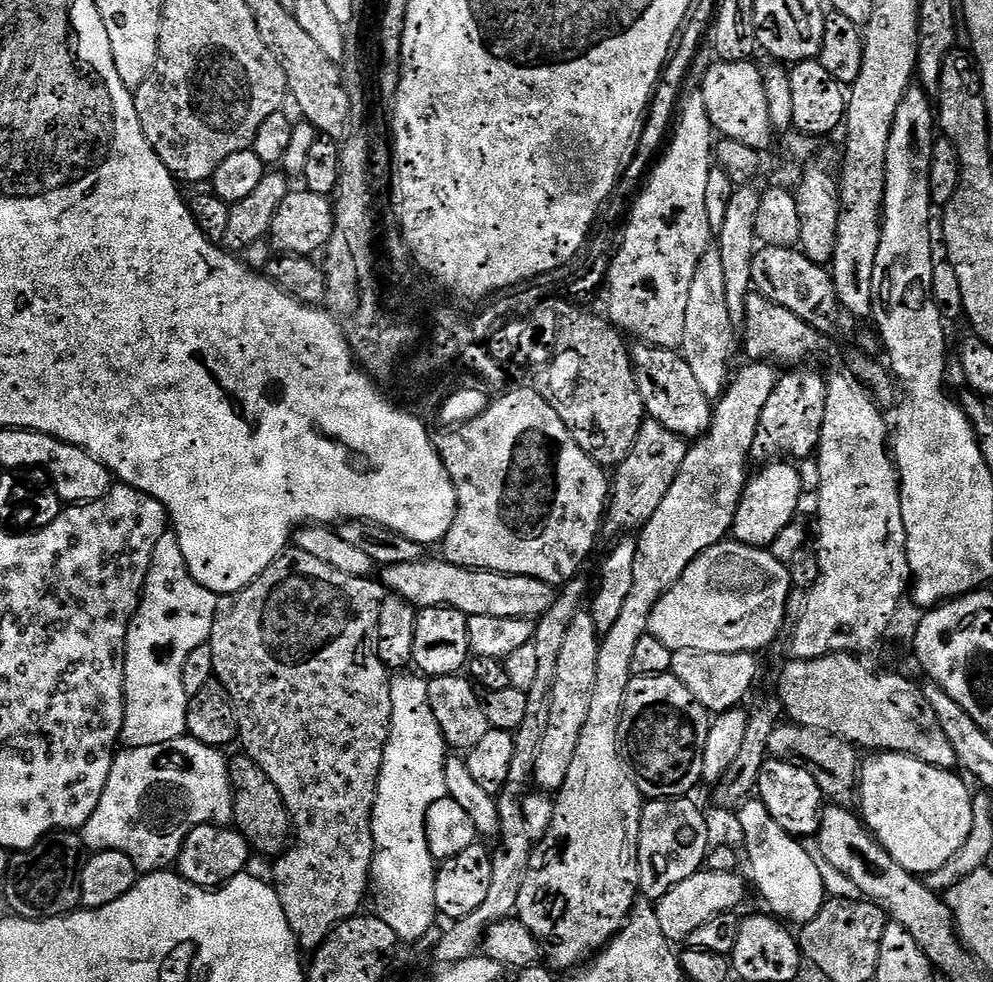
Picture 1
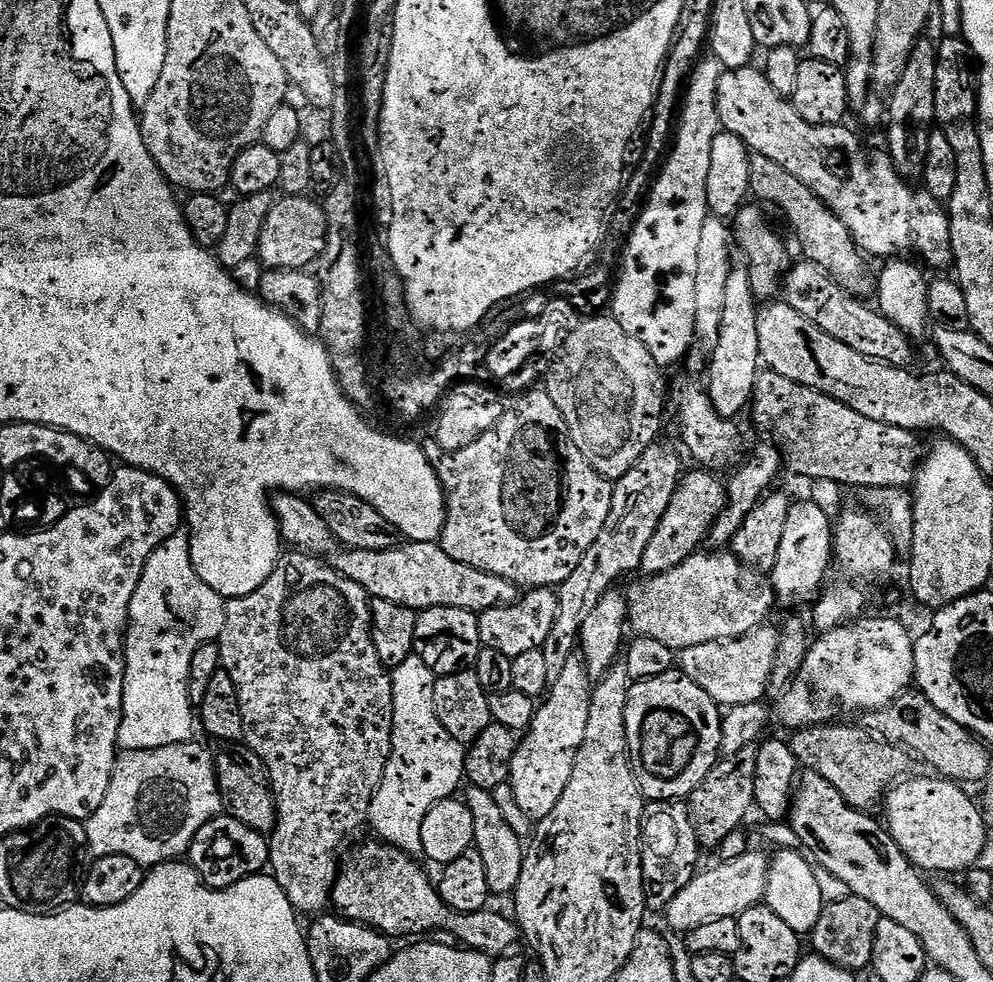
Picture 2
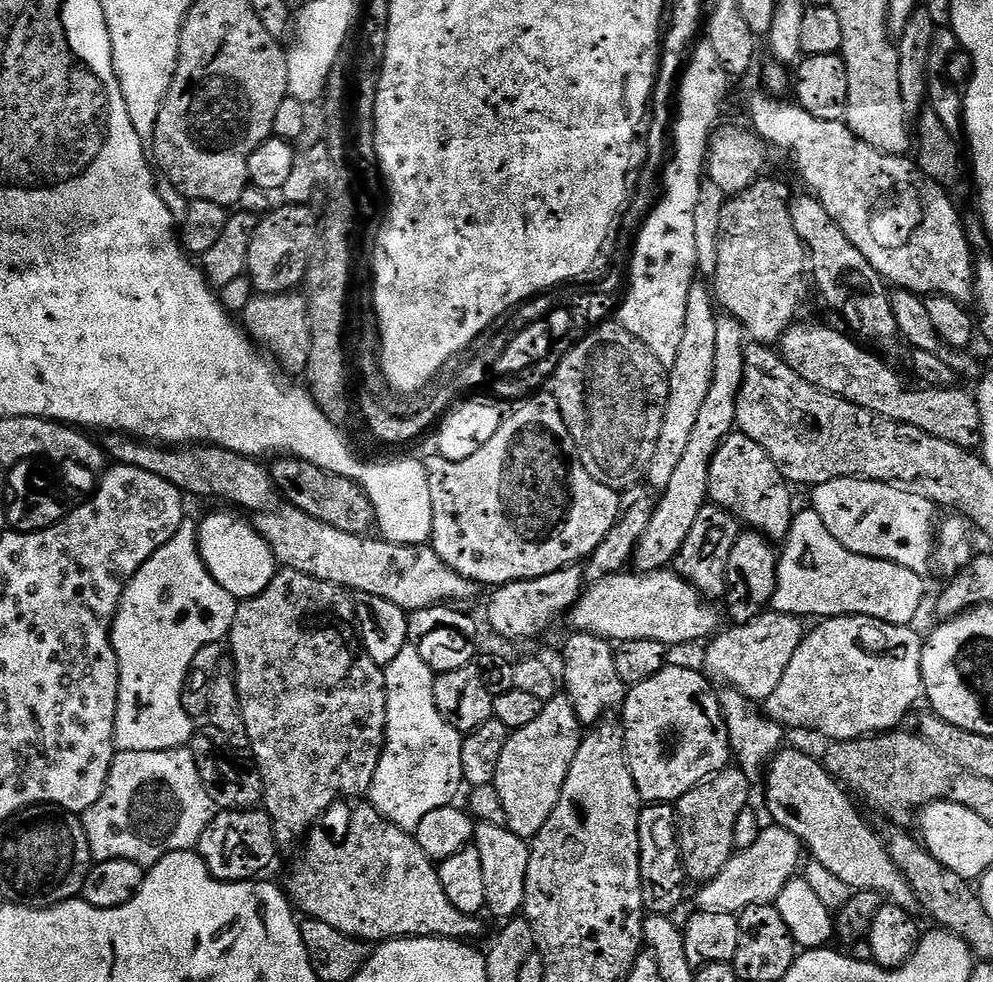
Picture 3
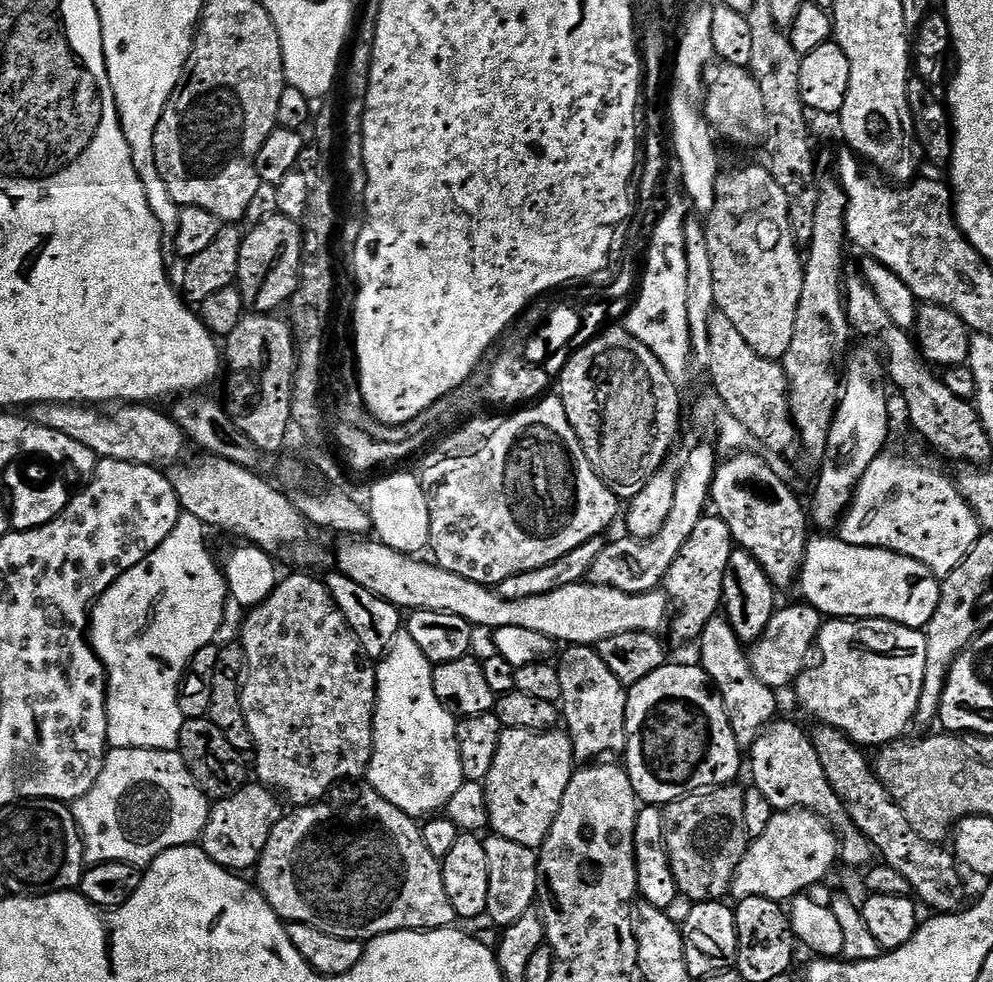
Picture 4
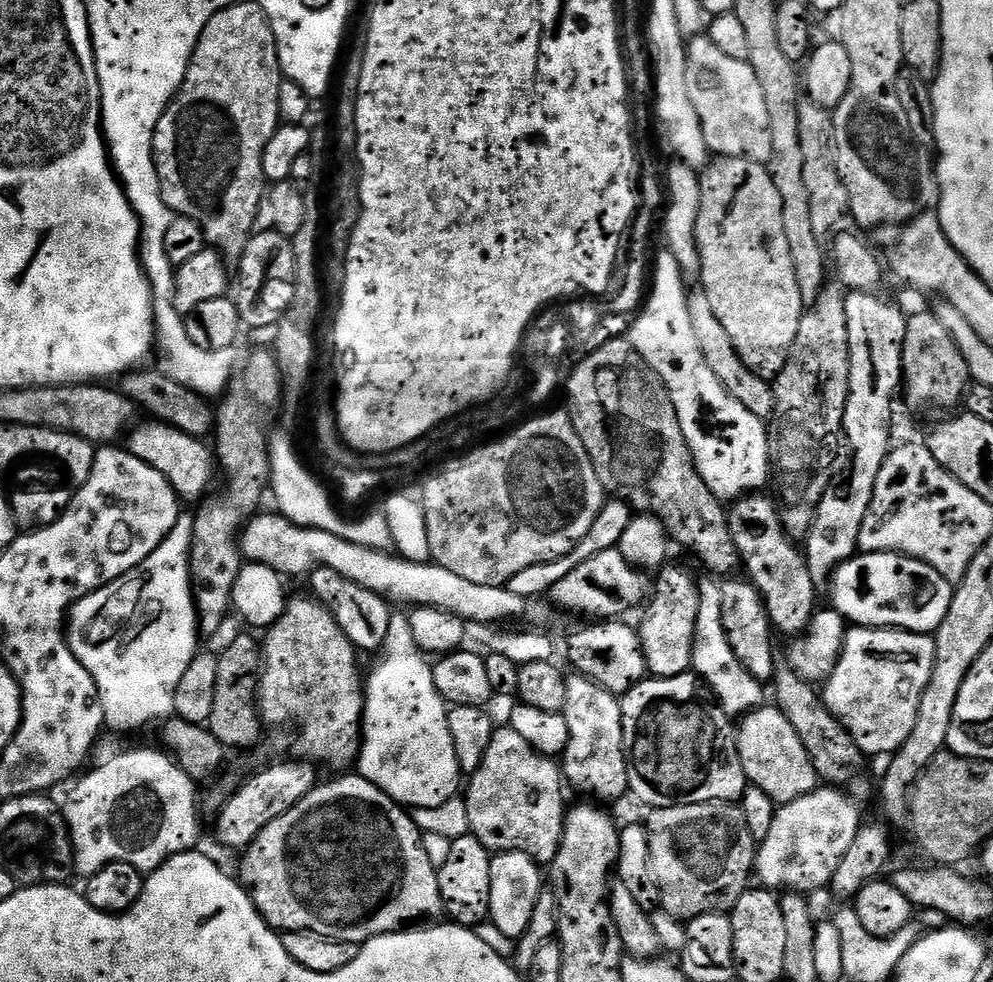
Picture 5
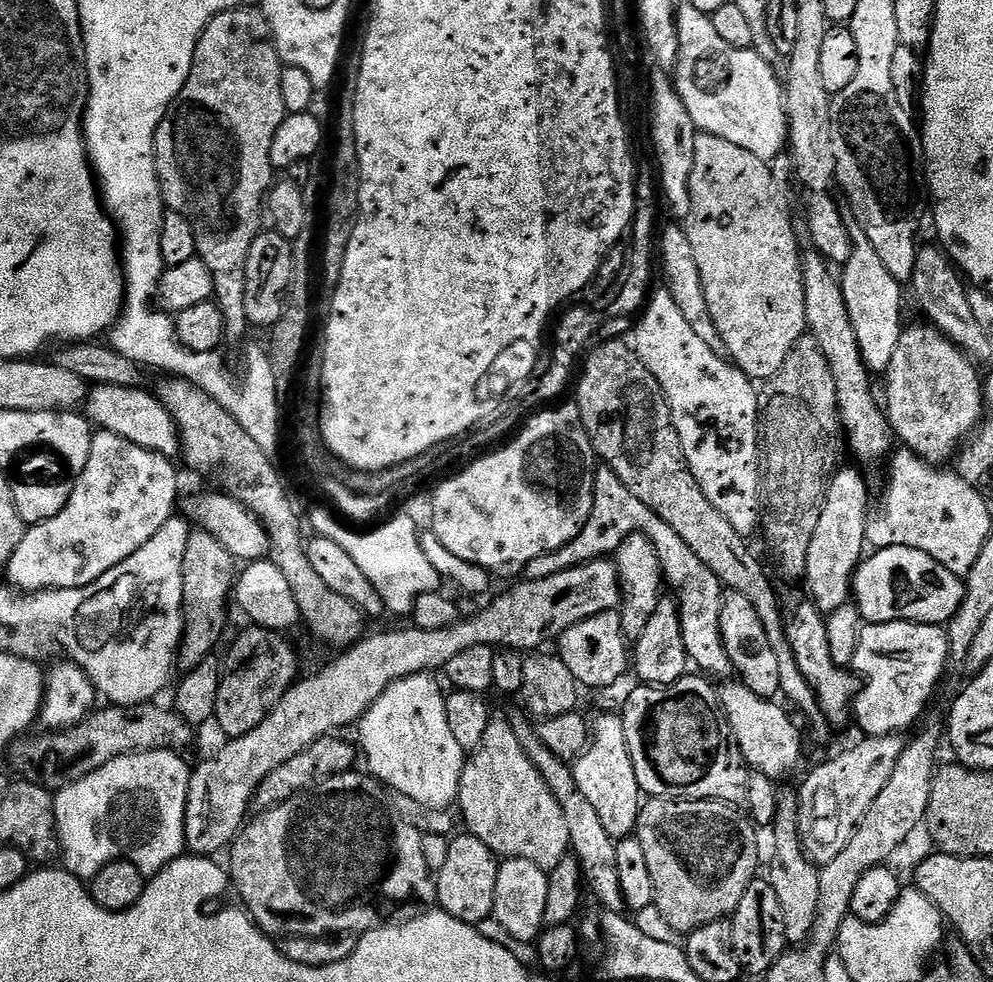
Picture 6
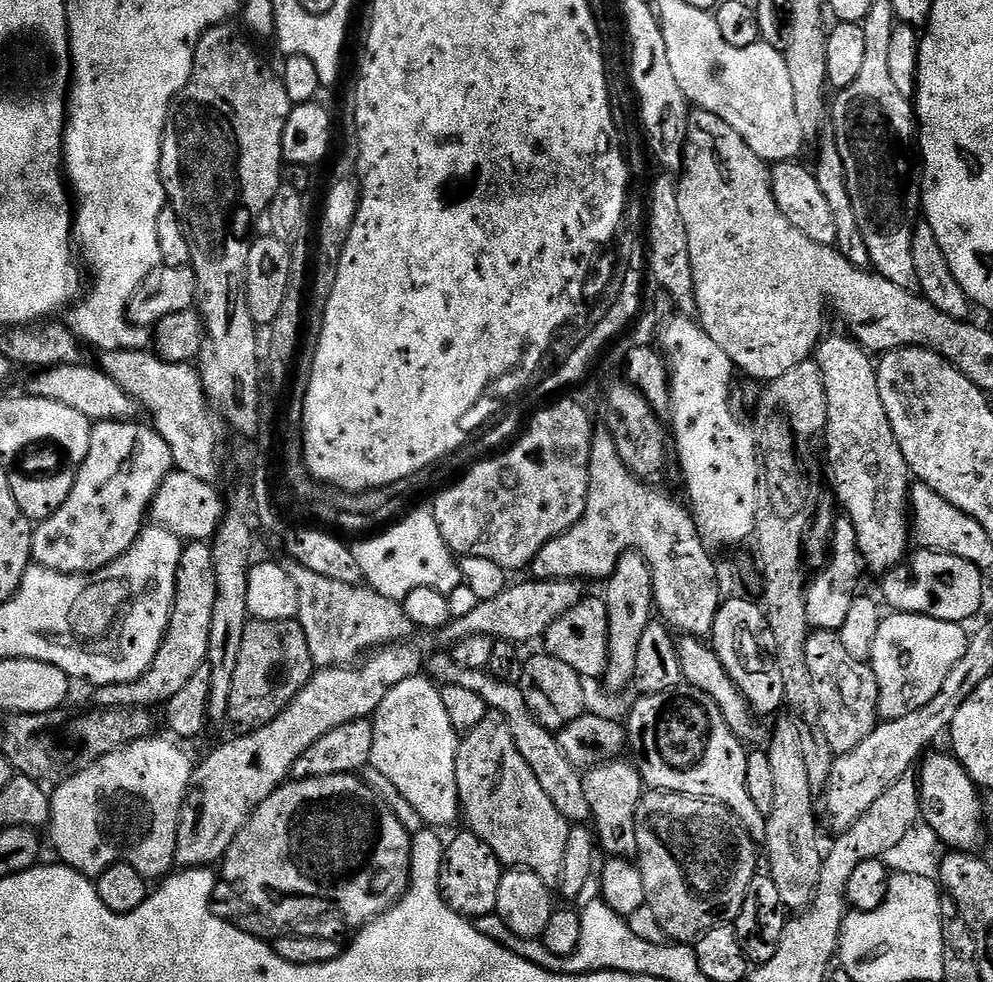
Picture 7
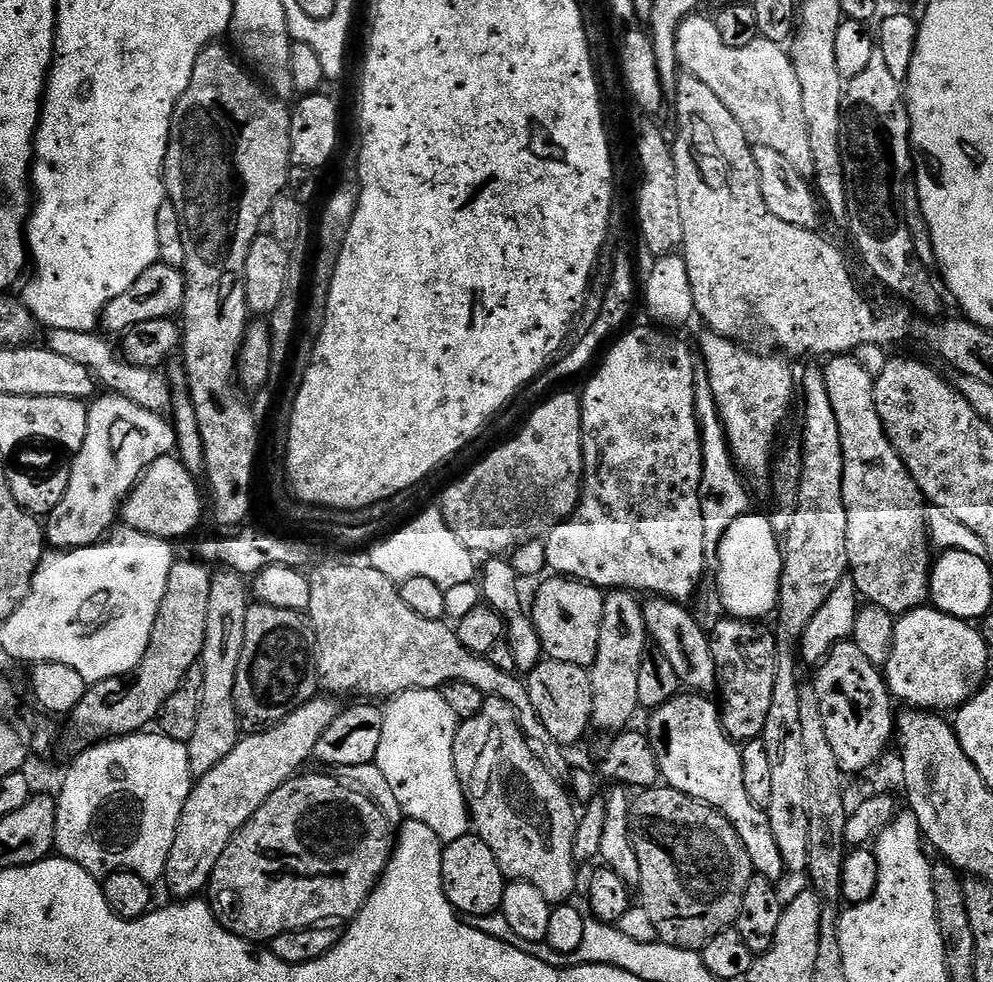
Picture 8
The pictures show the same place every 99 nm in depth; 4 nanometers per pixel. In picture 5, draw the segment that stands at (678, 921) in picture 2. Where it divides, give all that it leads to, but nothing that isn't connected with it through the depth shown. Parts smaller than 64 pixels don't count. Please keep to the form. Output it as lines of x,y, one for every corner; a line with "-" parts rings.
818,786
777,809
769,833
757,847
754,872
763,887
807,892
825,889
831,883
843,855
850,850
862,826
857,804
843,792
834,786

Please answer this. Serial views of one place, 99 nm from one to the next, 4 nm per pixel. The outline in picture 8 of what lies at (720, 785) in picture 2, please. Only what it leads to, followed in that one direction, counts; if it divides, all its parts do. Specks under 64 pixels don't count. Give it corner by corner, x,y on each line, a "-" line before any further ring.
667,786
650,788
637,796
632,800
632,841
640,871
639,903
644,903
644,912
663,943
700,952
710,938
735,925
738,910
742,910
742,894
754,874
750,854
746,854
732,823
717,808

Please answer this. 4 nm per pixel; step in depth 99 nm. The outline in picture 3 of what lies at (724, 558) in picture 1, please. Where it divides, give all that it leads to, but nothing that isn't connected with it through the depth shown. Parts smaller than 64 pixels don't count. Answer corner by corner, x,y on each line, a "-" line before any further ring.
625,570
614,576
604,576
589,583
572,605
572,628
589,632
604,640
653,640
669,646
707,641
717,631
713,605
689,580
675,570
637,574

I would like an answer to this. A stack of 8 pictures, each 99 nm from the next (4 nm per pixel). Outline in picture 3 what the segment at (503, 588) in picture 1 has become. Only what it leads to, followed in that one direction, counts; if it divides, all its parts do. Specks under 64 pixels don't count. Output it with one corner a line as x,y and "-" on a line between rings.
280,506
275,510
259,513
255,517
254,527
270,546
277,565
310,574
322,582
336,584
352,594
361,592
377,596
386,602
394,602
394,606
403,608
409,614
423,608
440,606
445,602
472,600
478,592
478,586
473,580
462,578
462,574
450,570
450,566
446,566
446,562
442,562
442,558
438,558
436,551
428,544
392,544
383,538
368,540
372,538
367,535
346,534
346,530
334,530
334,526
326,526
326,522
318,522
318,518
310,518
310,514
291,506

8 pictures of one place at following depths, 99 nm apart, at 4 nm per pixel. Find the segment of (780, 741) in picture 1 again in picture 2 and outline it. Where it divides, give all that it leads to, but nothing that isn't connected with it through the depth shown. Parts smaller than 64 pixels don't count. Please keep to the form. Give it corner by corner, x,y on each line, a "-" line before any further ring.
844,722
818,724
793,731
790,736
792,753
801,769
826,778
826,782
842,794
850,807
868,812
875,804
883,805
890,789
911,773
908,771
912,768
913,757
905,749
887,744
863,726
851,728
840,723

